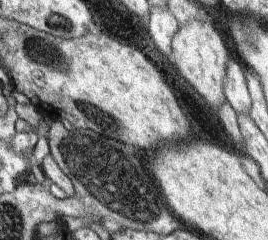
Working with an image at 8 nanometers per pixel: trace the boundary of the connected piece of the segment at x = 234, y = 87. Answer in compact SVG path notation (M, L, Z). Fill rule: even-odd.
M232 58L227 63L226 77L224 77L223 92L225 101L232 105L237 115L248 114L251 106L251 97L247 86L245 69Z

